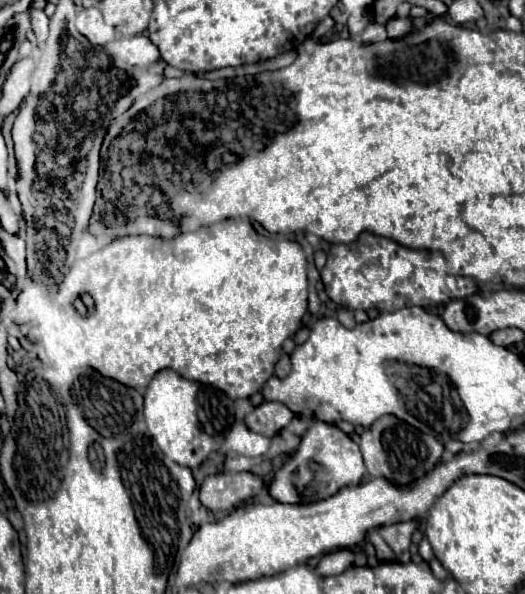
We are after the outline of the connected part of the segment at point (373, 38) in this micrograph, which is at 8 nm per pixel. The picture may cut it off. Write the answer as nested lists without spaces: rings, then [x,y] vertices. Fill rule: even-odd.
[[[370,23],[370,25],[364,29],[364,33],[360,35],[360,41],[362,41],[364,45],[378,43],[378,41],[384,41],[384,39],[386,39],[386,29],[384,29],[384,25],[380,25],[380,23]]]

